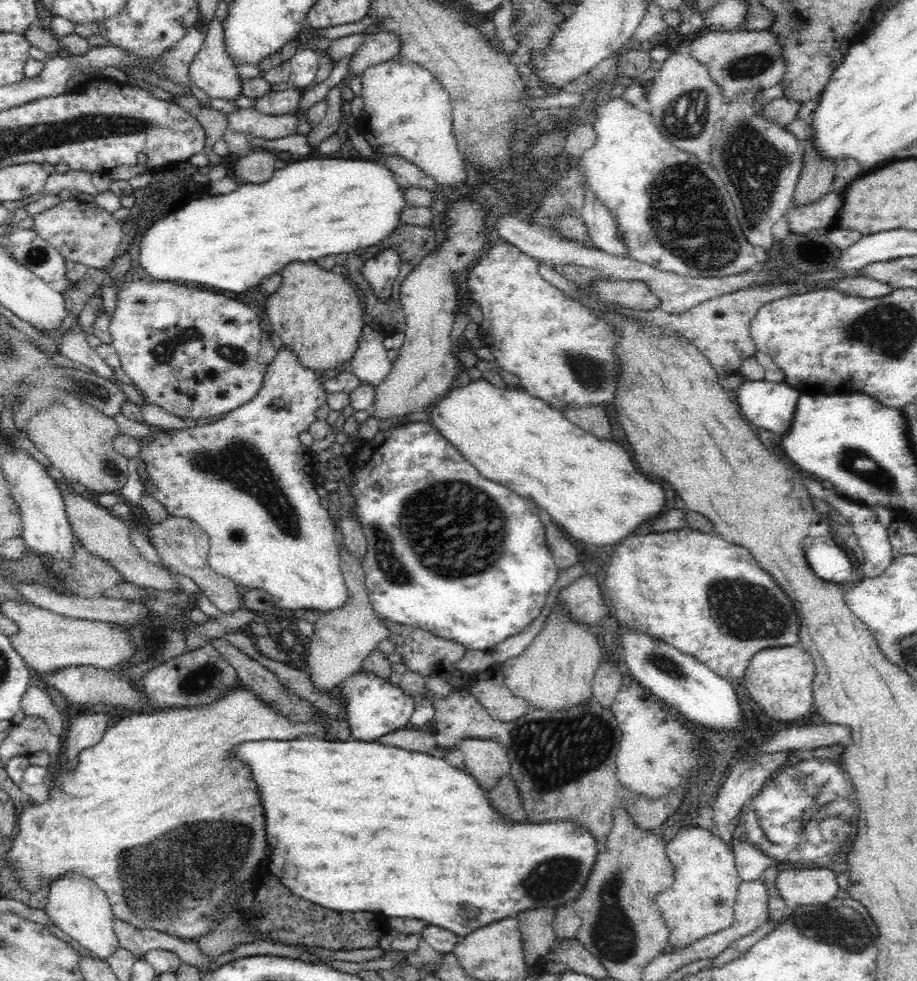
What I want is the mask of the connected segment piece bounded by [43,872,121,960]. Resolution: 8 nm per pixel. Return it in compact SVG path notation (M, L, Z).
M66 874L52 882L47 894L47 903L43 908L51 924L64 934L92 950L98 958L107 960L121 948L120 941L113 929L114 917L106 894L91 880L81 874Z

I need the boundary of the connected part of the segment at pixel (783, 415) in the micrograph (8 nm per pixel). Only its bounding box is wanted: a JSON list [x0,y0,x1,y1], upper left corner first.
[736,379,800,436]

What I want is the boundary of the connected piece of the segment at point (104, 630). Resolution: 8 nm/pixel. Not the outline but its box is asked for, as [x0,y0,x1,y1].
[1,599,135,674]

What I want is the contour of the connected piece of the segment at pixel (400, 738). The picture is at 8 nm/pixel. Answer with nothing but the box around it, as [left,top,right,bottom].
[374,727,436,752]

